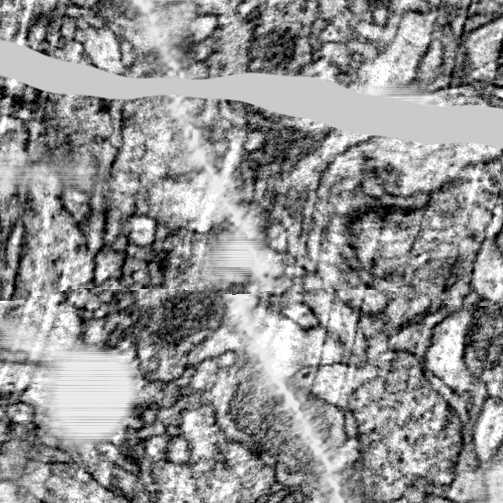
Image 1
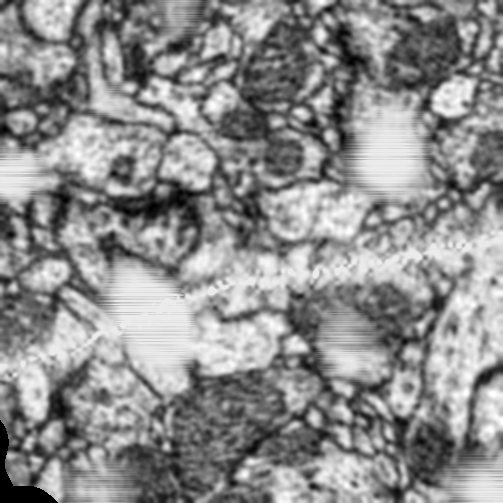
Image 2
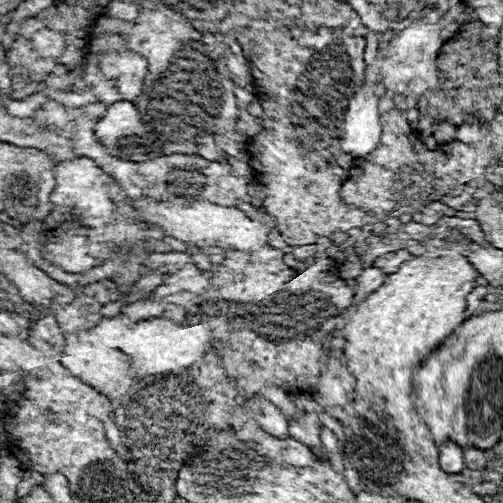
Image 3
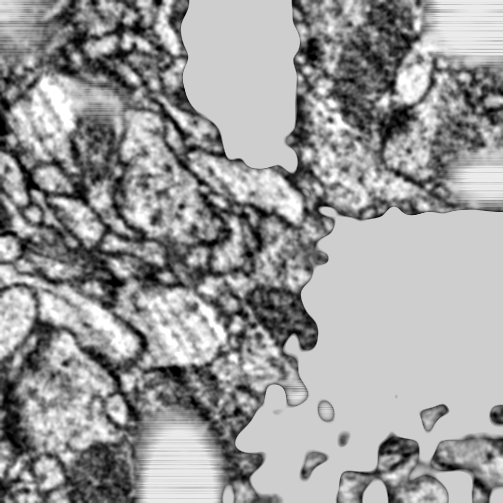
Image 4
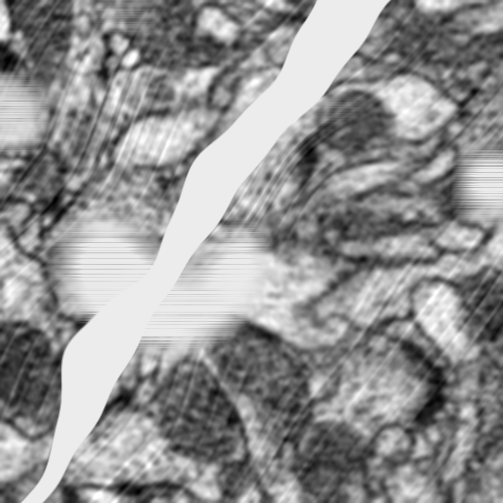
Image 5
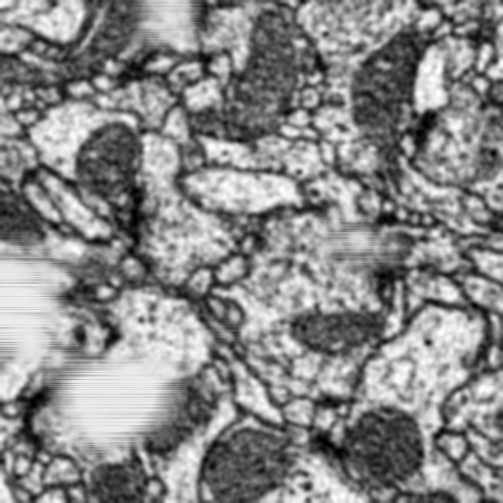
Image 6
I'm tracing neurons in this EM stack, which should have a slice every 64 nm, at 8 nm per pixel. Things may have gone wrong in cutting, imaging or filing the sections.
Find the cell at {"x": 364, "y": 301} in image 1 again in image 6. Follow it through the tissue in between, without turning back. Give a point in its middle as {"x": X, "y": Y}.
{"x": 81, "y": 219}

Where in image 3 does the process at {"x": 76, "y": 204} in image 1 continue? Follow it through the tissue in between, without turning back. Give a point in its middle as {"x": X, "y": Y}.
{"x": 436, "y": 210}

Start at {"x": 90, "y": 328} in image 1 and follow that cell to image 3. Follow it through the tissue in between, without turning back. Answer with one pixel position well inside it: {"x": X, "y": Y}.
{"x": 281, "y": 303}

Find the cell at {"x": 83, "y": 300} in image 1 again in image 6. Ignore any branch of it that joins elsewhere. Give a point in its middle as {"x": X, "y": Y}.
{"x": 395, "y": 322}

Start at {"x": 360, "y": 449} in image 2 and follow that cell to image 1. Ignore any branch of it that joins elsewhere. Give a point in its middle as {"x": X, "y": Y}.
{"x": 153, "y": 449}

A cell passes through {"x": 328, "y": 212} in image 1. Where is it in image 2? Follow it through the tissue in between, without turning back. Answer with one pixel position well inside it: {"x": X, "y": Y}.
{"x": 225, "y": 200}

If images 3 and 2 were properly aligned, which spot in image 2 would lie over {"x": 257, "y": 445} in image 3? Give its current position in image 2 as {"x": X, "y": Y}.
{"x": 328, "y": 426}

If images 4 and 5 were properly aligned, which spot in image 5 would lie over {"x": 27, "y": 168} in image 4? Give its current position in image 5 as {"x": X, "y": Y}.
{"x": 432, "y": 145}

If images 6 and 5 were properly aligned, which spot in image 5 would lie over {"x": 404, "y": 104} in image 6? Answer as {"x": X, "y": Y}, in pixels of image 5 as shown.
{"x": 19, "y": 31}

